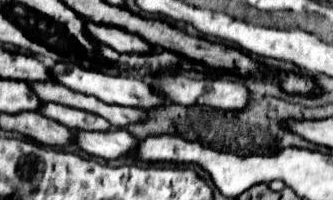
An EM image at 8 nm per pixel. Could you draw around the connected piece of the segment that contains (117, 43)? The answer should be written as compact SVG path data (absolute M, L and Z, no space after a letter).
M87 23L87 33L99 41L99 43L107 43L109 47L113 47L115 51L121 53L151 53L153 47L151 43L147 43L145 39L141 39L139 35L133 35L129 31L123 31L119 27L109 27L109 25L97 25L97 23Z

